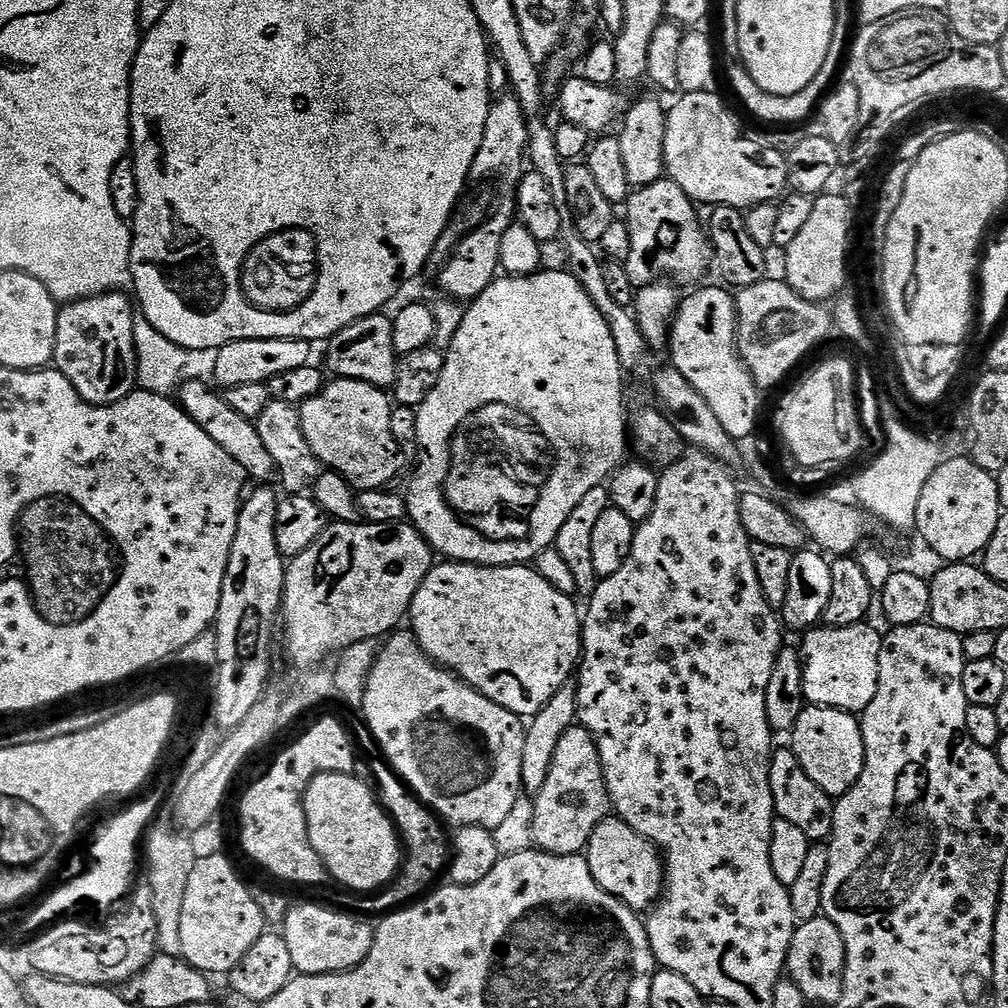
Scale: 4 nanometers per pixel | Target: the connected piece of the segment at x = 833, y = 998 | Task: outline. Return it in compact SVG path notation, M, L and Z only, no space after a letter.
M827 918L803 921L790 942L786 972L798 990L802 990L805 1000L813 1005L835 1006L838 998L842 998L845 970L846 946L842 942L842 934L838 934L838 926Z

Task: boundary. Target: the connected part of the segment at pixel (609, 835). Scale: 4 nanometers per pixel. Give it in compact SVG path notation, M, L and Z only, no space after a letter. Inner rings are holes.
M603 820L594 834L590 834L586 859L594 882L598 882L606 894L618 898L637 914L647 913L664 895L666 865L660 849L638 834L638 830L634 830L625 820Z

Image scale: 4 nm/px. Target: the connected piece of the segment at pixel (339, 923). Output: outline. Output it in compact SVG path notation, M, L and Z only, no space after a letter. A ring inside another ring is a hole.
M297 903L290 910L282 926L286 946L290 949L293 969L302 976L349 972L366 959L372 949L373 925L364 920L355 920L344 912L323 908L320 904Z

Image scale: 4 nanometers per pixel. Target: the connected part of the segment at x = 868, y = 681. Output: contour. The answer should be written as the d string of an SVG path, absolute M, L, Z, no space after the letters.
M865 622L854 626L842 626L841 628L817 626L803 633L804 698L809 705L863 714L866 706L870 706L870 702L874 702L874 694L878 690L878 674L880 673L878 658L882 654L884 636L878 629L871 628L870 624Z

